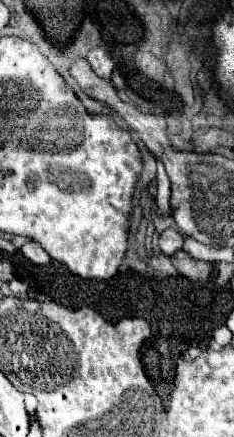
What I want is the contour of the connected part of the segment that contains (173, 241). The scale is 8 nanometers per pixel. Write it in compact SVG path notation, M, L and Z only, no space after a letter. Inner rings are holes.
M164 230L158 236L158 248L162 250L162 254L170 256L176 250L182 248L182 234L178 230Z

